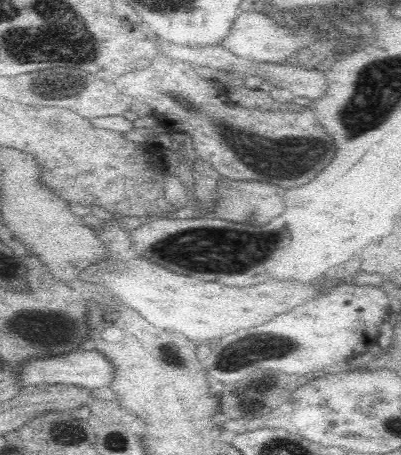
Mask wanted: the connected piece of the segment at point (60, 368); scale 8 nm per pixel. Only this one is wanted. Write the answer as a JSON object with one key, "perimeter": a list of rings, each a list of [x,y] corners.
{"perimeter":[[[74,352],[68,356],[58,356],[58,358],[48,358],[48,360],[32,360],[28,366],[22,364],[21,378],[23,385],[42,386],[42,385],[74,385],[96,390],[102,386],[110,386],[114,382],[114,364],[104,358],[100,352]]]}

